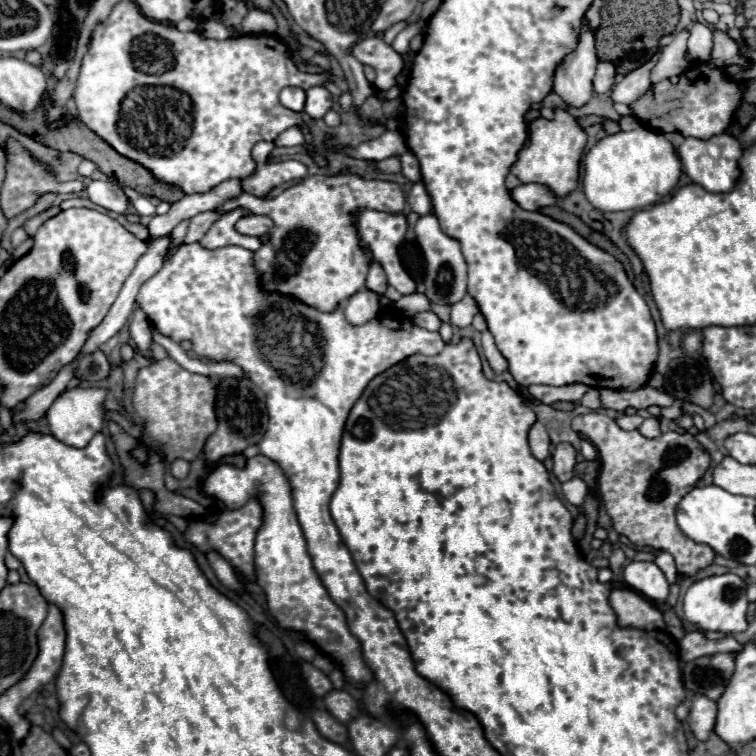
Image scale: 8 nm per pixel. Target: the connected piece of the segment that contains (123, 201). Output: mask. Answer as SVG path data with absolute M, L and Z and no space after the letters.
M92 180L86 188L88 192L88 198L106 208L106 210L112 210L116 214L122 214L128 206L128 198L124 196L122 188L114 182L114 180L104 180L104 182L98 182L98 180Z

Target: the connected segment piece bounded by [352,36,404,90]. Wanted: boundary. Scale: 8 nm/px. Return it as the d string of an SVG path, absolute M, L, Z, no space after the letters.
M370 36L370 38L364 38L362 42L358 42L352 48L352 56L356 60L360 60L362 64L370 64L376 70L374 86L378 90L384 90L384 88L390 88L392 84L396 84L396 76L404 68L402 56L398 52L394 52L392 46L388 46L380 36Z

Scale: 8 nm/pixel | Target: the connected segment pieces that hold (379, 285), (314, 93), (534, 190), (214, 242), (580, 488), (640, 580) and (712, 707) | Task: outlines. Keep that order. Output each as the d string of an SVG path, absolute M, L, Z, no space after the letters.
M376 264L370 266L370 272L368 272L368 278L366 278L366 290L372 290L376 292L378 296L384 296L386 294L386 280L384 280L384 272L380 272L380 268L376 268Z
M314 86L306 92L306 108L304 112L312 118L312 120L320 120L324 118L324 114L332 108L332 96L324 86Z
M520 184L518 188L510 190L510 196L522 210L538 210L544 206L558 204L552 192L540 184L526 184L526 186Z
M236 208L232 210L230 214L224 214L218 222L212 224L212 228L206 232L206 236L200 240L200 244L206 248L206 250L216 250L216 248L224 248L224 246L242 246L242 248L248 248L252 252L256 252L262 242L254 236L242 236L236 232L236 222L244 216L244 208Z
M572 478L572 480L568 480L568 482L564 482L562 484L562 492L564 492L564 498L570 502L570 504L574 504L574 506L582 506L582 502L584 502L584 496L586 496L586 484L584 484L584 480L582 478Z
M630 562L624 568L624 582L654 604L662 604L668 598L668 582L652 562Z
M694 696L690 704L690 714L688 714L688 724L694 736L700 742L706 742L710 734L714 732L716 724L716 702L708 700L706 696Z

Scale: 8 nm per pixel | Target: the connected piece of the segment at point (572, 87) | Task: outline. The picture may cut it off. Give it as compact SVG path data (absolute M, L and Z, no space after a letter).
M584 20L584 32L574 52L570 52L556 70L554 76L554 92L564 100L570 108L582 108L594 96L592 78L598 66L594 34L588 22Z

